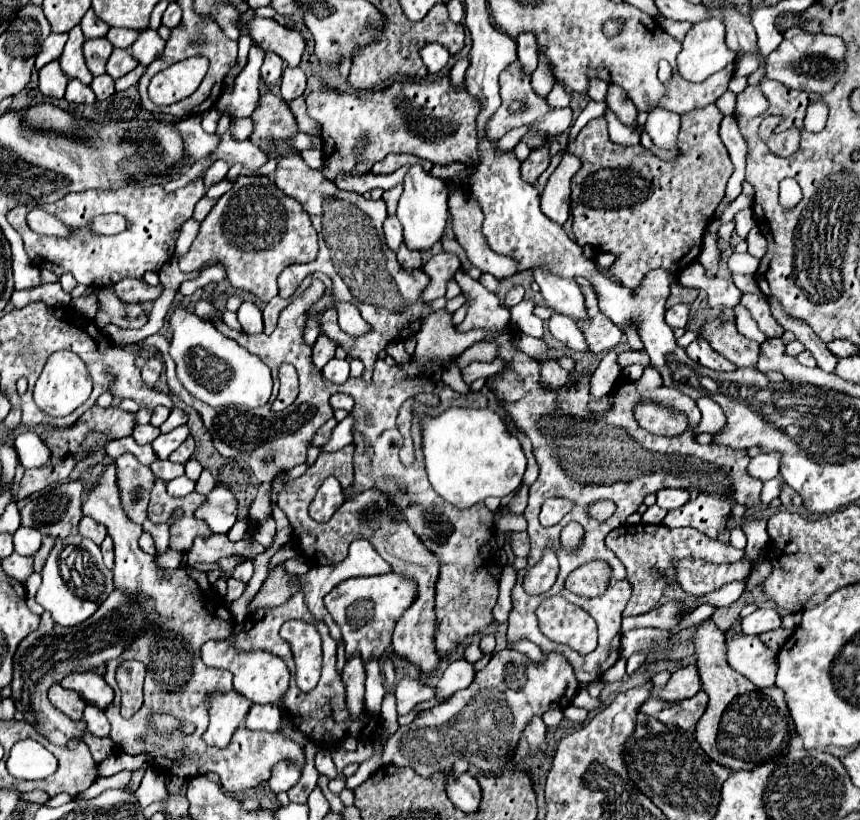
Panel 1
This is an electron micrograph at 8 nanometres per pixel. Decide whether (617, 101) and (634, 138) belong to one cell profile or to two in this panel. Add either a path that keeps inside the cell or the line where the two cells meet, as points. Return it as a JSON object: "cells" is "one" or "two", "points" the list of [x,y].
{"cells":"two","points":[[608,109],[611,109],[623,124],[630,127],[638,126]]}

